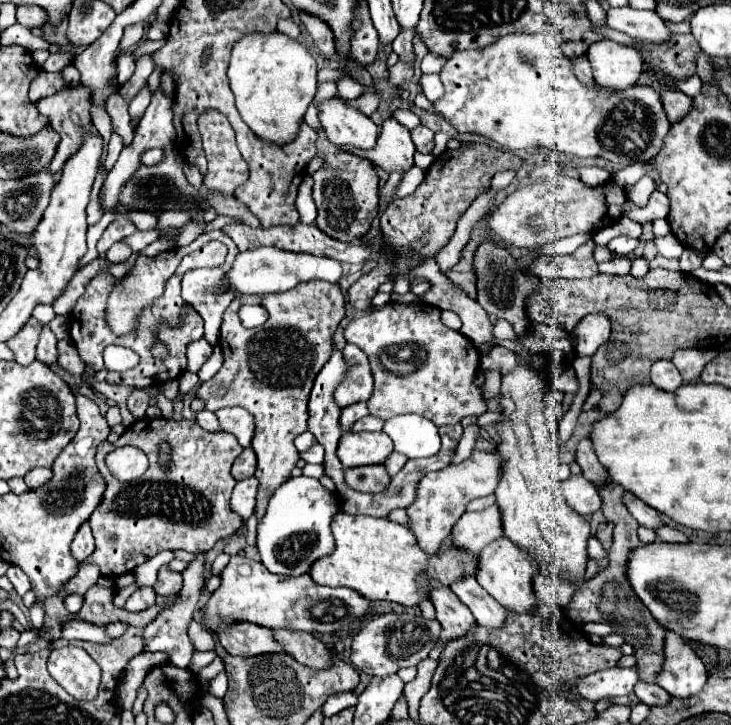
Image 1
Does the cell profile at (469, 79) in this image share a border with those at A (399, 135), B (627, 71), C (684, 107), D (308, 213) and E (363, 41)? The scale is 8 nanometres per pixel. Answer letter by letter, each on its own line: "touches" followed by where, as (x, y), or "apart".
A: apart
B: touches (614, 88)
C: touches (664, 110)
D: apart
E: apart

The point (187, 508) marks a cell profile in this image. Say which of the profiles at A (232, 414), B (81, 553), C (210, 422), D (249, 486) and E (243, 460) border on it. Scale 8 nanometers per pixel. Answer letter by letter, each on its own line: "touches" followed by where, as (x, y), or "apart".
A: touches (234, 436)
B: touches (93, 542)
C: touches (205, 428)
D: touches (230, 503)
E: touches (232, 465)

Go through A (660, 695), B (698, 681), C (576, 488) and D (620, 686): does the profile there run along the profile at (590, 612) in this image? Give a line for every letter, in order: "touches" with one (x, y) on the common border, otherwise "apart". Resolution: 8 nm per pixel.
A: touches (647, 682)
B: touches (663, 657)
C: touches (600, 497)
D: touches (637, 673)

